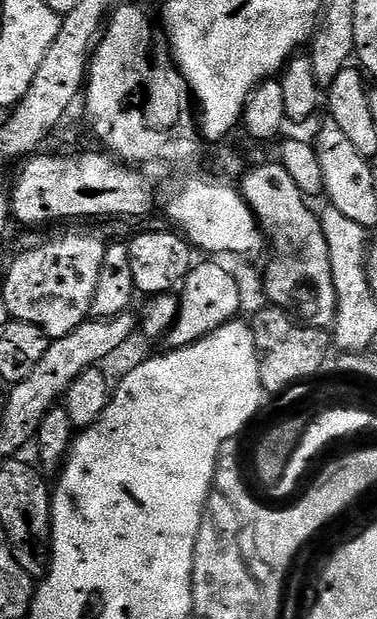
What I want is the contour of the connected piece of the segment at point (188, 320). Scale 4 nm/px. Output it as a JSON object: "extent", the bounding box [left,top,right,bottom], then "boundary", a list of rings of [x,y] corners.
{"extent":[165,262,243,348],"boundary":[[[196,262],[192,266],[178,292],[179,316],[166,336],[165,343],[168,343],[166,345],[168,348],[190,347],[192,343],[204,339],[206,335],[212,335],[221,325],[232,322],[238,316],[235,314],[243,307],[243,291],[239,288],[234,273],[229,268],[222,267],[219,264],[222,262],[207,262],[211,263]]]}

